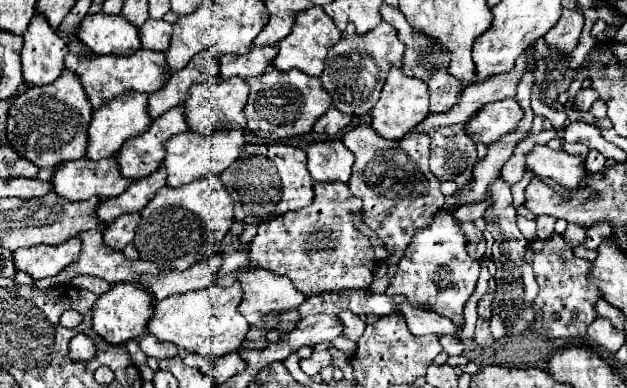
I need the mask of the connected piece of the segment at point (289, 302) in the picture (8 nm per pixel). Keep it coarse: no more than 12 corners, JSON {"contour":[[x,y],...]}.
{"contour":[[253,263],[211,283],[241,283],[239,311],[249,325],[281,313],[299,321],[301,297],[287,277]]}

